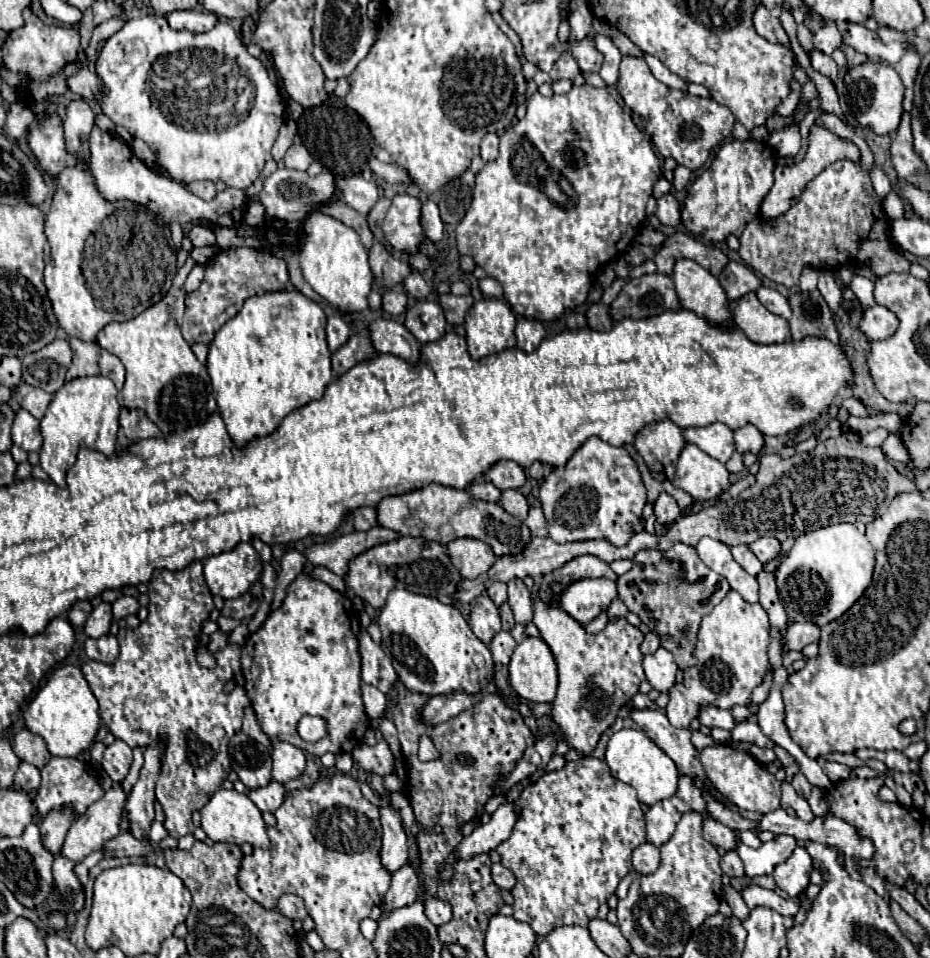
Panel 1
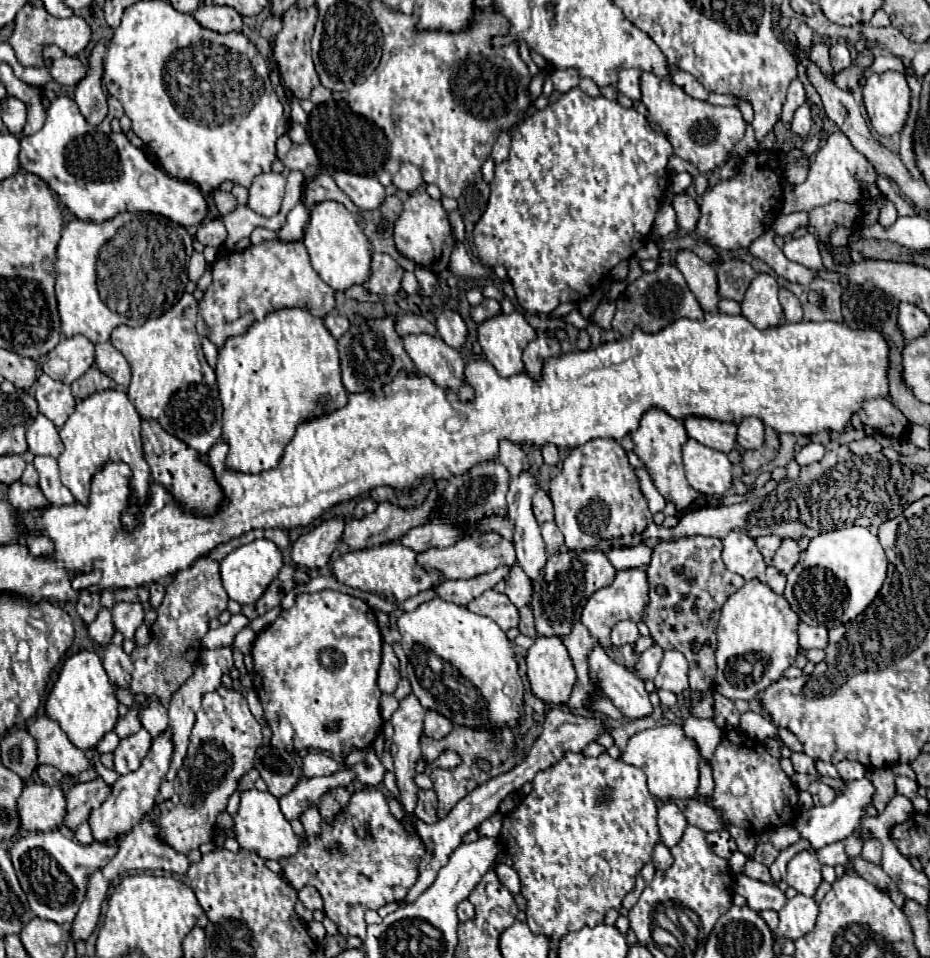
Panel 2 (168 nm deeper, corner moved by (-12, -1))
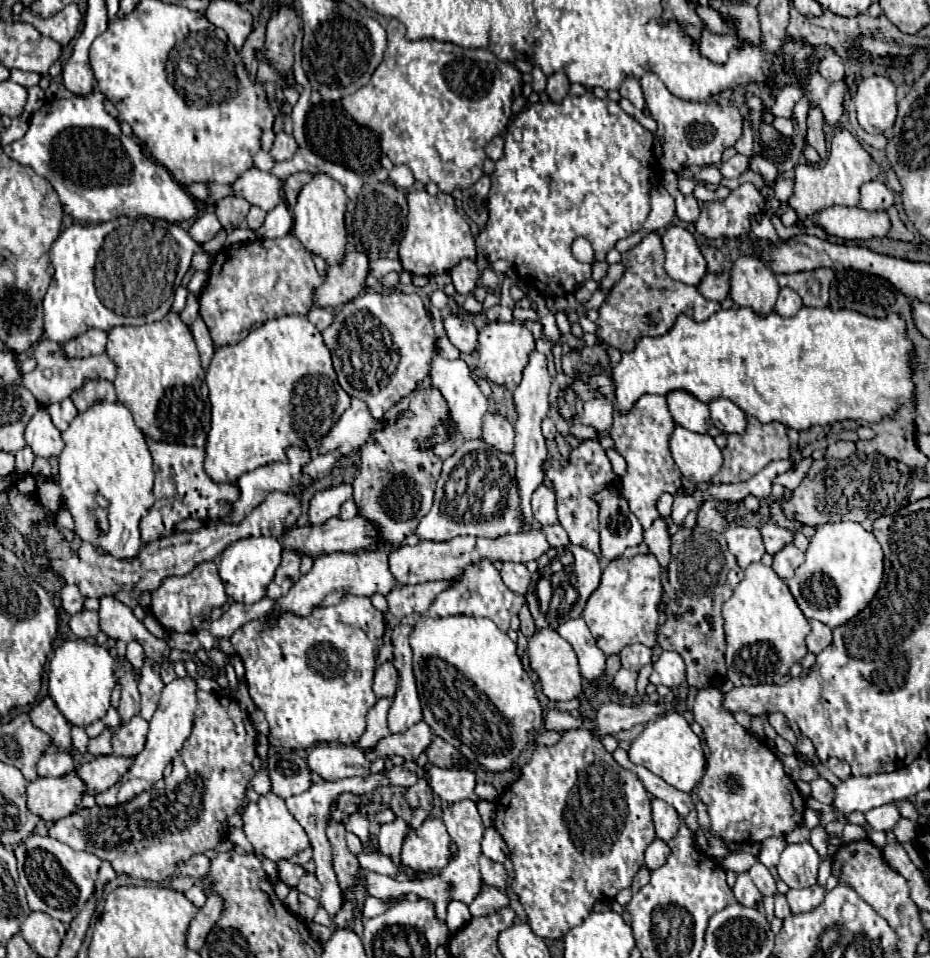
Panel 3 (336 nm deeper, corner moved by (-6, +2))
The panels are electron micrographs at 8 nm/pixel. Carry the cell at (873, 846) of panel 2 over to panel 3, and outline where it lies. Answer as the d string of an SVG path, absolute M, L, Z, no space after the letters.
M885 803L885 805L881 805L877 809L869 809L865 813L867 823L877 831L889 831L897 823L899 817L901 817L899 809L893 803Z

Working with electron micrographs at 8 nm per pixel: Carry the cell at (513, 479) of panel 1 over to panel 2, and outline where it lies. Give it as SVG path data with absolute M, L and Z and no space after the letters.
M501 440L501 444L499 444L499 462L507 468L511 478L517 478L521 472L531 468L527 454L521 450L521 446L511 444L507 440Z

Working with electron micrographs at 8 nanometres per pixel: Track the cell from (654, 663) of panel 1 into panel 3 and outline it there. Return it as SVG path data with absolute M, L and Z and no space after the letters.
M663 651L661 657L653 663L653 673L649 681L653 685L667 685L669 689L677 689L685 681L683 657L675 651Z

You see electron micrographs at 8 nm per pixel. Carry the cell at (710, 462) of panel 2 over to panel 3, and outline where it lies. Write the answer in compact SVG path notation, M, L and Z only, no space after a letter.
M675 425L669 447L673 461L691 483L711 483L713 475L719 473L723 465L721 449L709 433L693 433L681 425Z

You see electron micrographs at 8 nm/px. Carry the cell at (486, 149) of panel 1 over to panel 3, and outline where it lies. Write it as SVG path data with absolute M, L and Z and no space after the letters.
M495 137L495 139L485 147L485 153L487 153L487 157L493 159L493 161L501 159L501 157L503 157L503 139L501 139L501 137Z

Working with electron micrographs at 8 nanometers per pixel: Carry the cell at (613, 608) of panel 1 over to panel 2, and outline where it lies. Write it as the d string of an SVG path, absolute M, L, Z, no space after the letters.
M623 620L623 622L619 622L619 624L611 630L611 642L613 642L615 646L631 644L631 642L637 642L637 640L639 640L637 624L631 622L631 620Z

